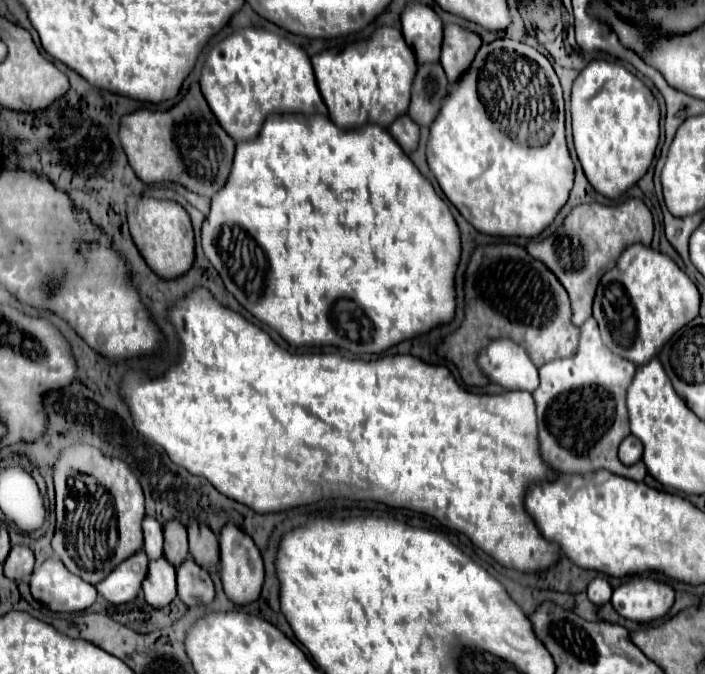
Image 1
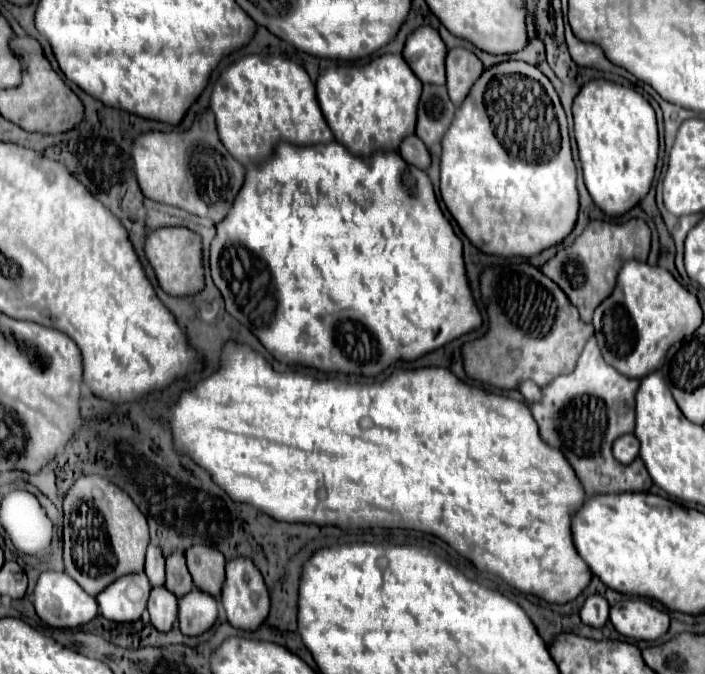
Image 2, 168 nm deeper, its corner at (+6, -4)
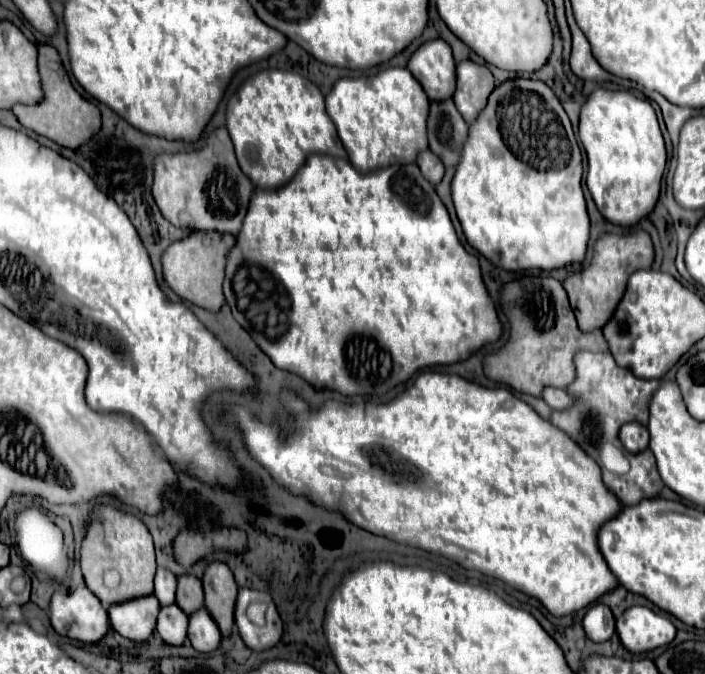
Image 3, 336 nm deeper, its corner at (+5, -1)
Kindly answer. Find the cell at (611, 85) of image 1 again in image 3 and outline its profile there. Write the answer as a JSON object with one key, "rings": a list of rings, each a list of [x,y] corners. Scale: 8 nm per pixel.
{"rings":[[[599,87],[581,107],[579,139],[589,159],[585,181],[603,217],[617,225],[629,225],[649,215],[657,203],[667,163],[663,135],[651,103],[629,91]]]}

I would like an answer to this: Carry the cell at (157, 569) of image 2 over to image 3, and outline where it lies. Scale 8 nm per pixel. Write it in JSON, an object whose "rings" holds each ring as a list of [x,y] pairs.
{"rings":[[[157,567],[157,573],[155,573],[155,597],[159,599],[161,605],[175,603],[175,575],[165,567]]]}

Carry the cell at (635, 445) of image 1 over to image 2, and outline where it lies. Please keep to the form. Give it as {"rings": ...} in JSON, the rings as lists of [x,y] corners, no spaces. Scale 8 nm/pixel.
{"rings":[[[624,434],[614,442],[614,458],[622,464],[630,464],[640,452],[638,438],[634,434]]]}

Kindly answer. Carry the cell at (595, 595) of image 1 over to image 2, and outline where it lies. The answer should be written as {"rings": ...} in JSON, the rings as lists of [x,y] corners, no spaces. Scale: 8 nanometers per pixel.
{"rings":[[[594,594],[594,596],[588,596],[582,610],[580,610],[580,618],[586,626],[592,626],[592,628],[602,628],[602,624],[606,624],[608,620],[608,602],[606,598]]]}

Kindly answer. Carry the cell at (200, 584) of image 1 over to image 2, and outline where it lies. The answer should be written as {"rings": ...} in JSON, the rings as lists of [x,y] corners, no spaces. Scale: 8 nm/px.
{"rings":[[[192,590],[178,600],[178,622],[184,636],[204,634],[216,622],[216,614],[218,600],[200,590]]]}

